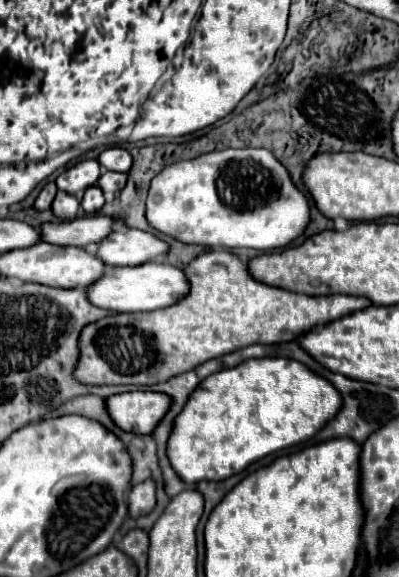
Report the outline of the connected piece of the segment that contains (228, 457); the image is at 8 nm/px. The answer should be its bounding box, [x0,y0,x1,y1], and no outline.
[168,357,342,481]

